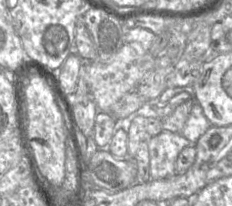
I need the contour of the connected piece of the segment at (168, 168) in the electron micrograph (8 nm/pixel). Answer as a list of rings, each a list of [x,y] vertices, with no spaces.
[[[163,130],[148,140],[150,156],[150,178],[160,180],[175,175],[176,160],[179,153],[191,145],[180,133]]]

